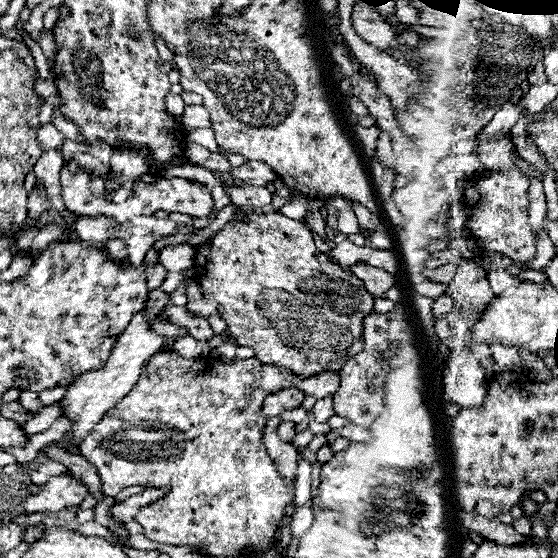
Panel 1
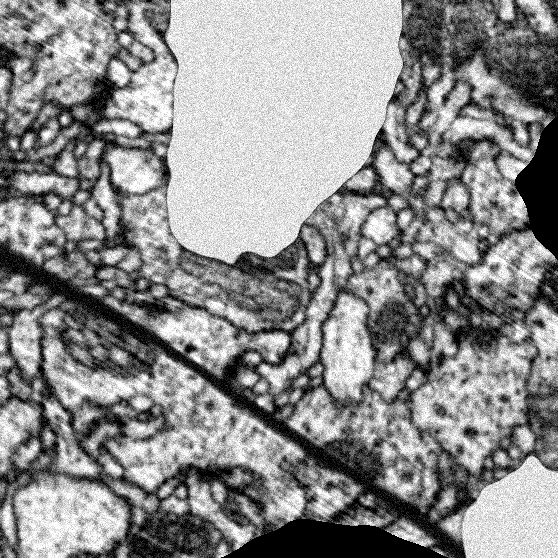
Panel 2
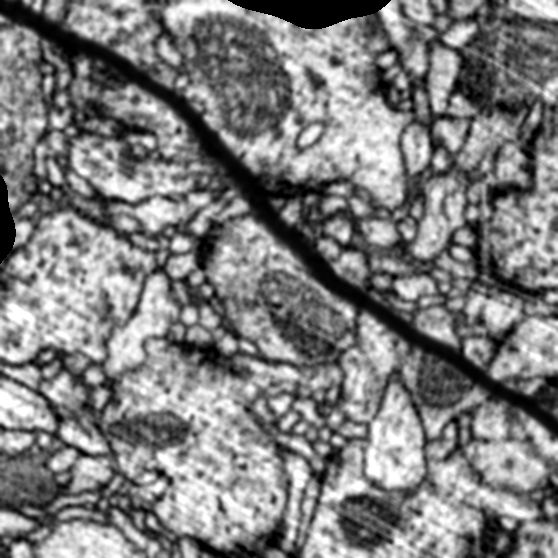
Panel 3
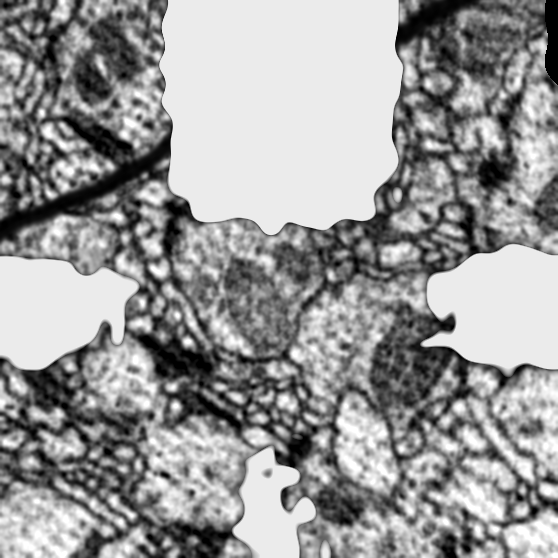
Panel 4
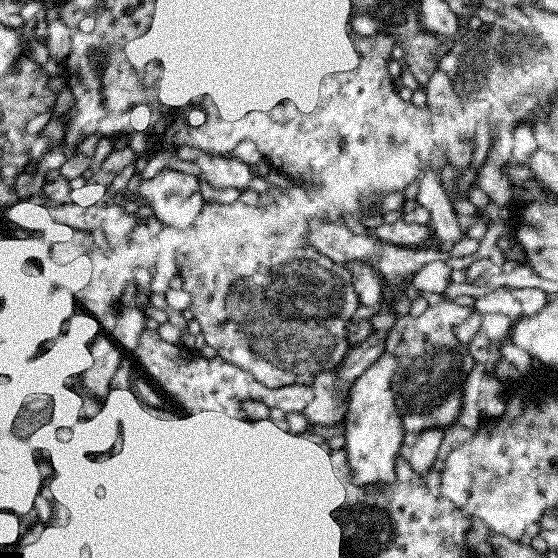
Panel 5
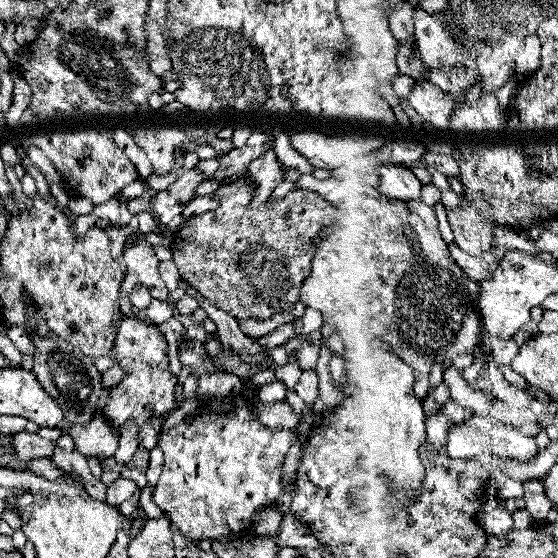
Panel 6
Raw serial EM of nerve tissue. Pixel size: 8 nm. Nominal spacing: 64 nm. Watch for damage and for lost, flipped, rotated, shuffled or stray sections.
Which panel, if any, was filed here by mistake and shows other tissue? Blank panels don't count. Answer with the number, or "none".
none

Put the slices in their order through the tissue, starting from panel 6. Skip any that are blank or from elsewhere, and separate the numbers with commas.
6, 4, 3, 1, 5, 2

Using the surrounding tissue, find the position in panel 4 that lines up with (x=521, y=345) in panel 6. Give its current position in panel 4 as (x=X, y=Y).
(x=500, y=384)

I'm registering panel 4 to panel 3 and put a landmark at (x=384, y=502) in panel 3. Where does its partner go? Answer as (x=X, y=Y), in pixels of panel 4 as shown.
(x=359, y=490)

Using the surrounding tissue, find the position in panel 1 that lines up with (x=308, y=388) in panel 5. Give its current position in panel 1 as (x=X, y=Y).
(x=338, y=378)

